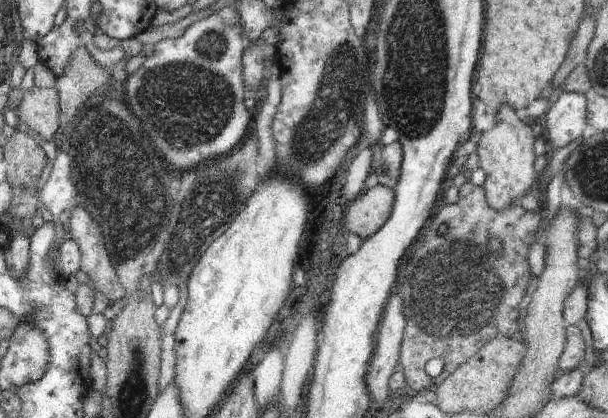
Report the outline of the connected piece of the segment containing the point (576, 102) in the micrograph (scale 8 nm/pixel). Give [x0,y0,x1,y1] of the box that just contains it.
[546,91,586,149]

